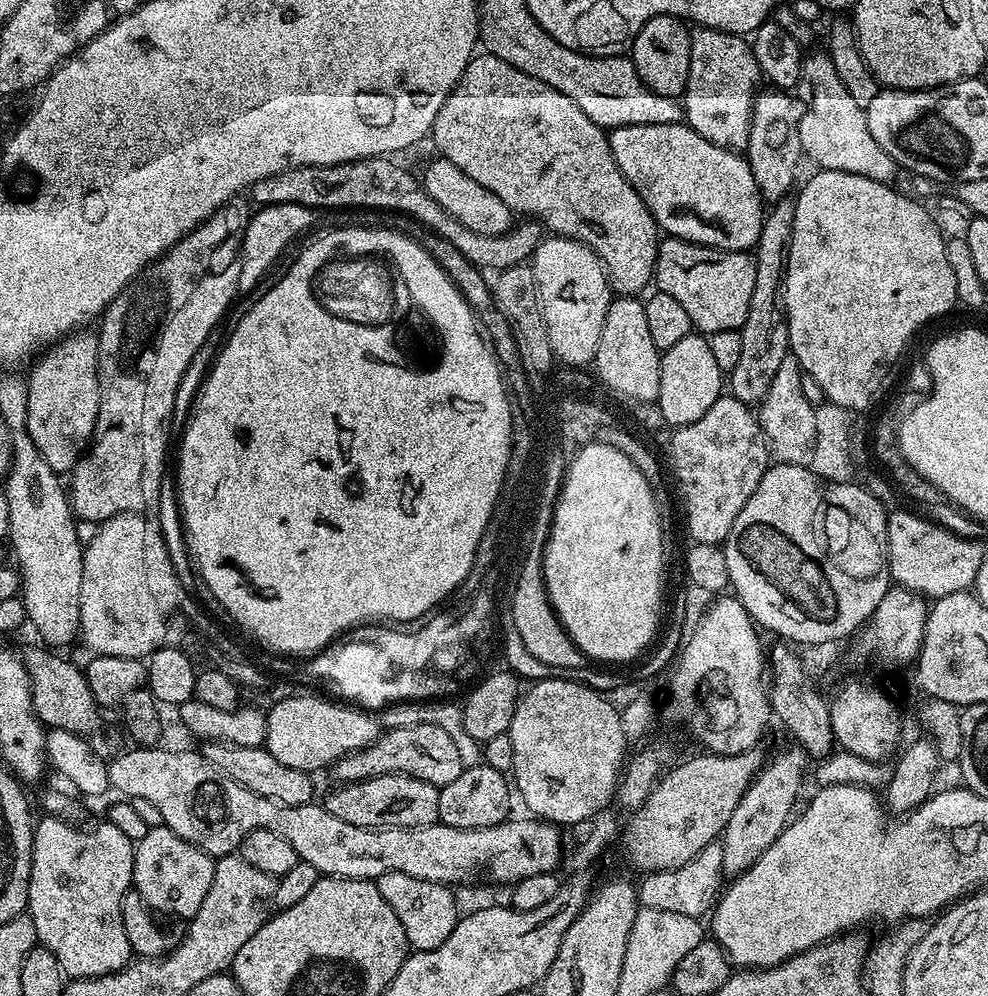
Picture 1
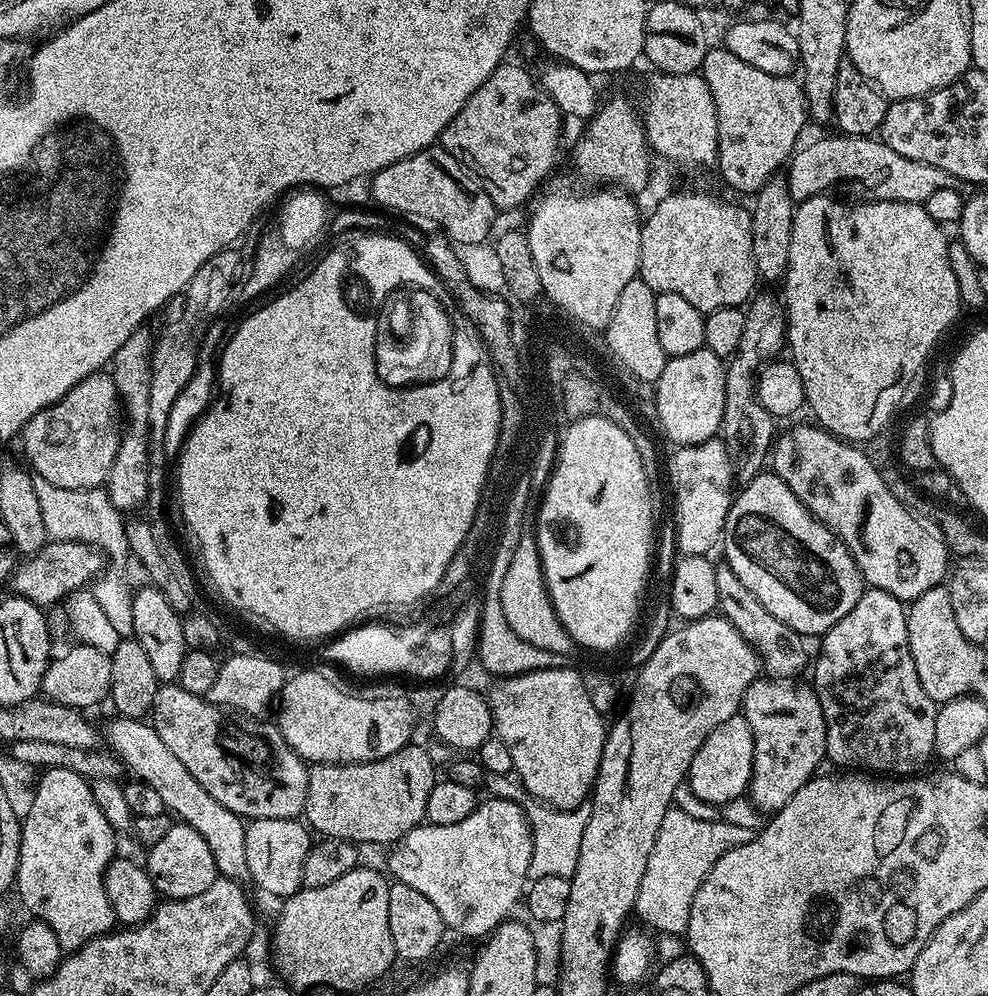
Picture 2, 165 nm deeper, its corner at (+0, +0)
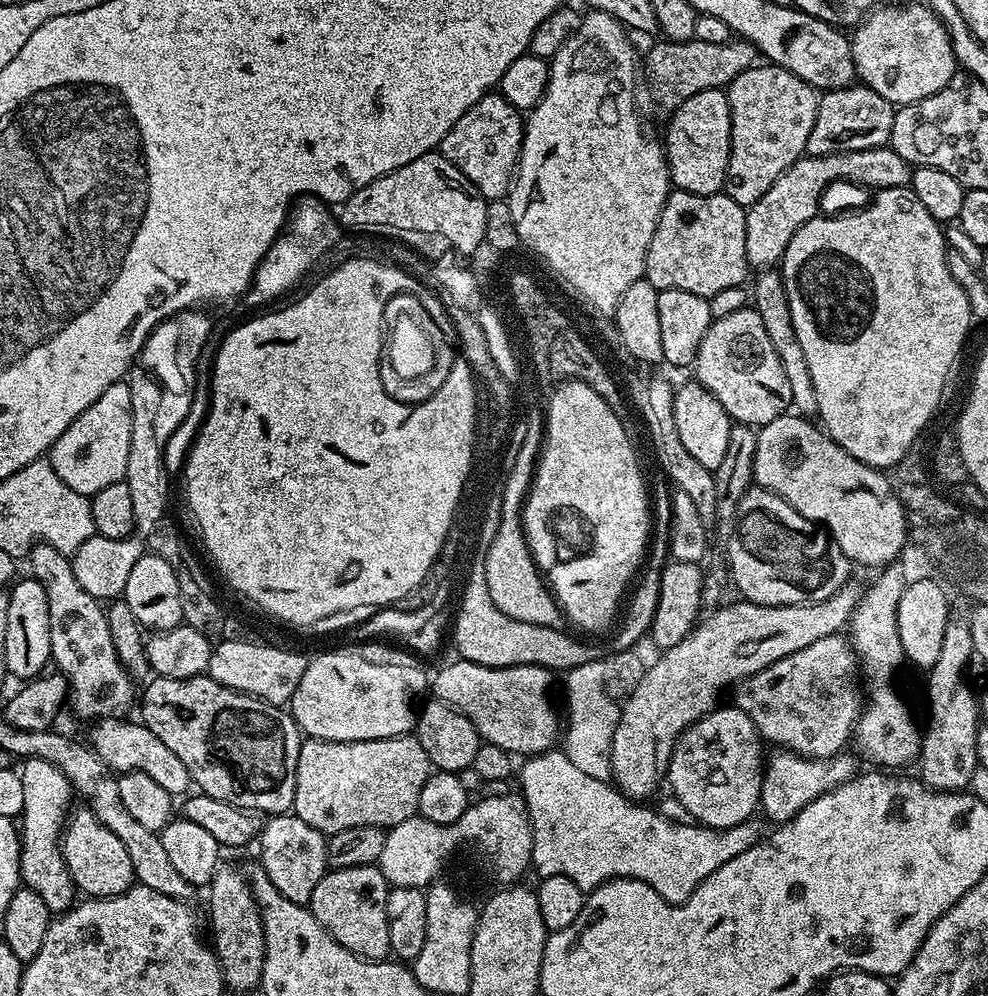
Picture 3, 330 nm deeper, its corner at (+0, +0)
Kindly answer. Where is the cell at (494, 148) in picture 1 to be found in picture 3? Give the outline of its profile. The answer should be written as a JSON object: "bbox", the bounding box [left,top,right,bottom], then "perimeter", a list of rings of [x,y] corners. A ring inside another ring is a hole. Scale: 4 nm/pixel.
{"bbox":[439,94,524,201],"perimeter":[[[489,94],[474,102],[454,126],[442,138],[439,153],[450,163],[458,166],[470,182],[484,196],[487,201],[503,200],[516,175],[520,158],[520,147],[524,137],[524,120],[521,113],[514,106],[506,102],[506,98],[499,94]]]}

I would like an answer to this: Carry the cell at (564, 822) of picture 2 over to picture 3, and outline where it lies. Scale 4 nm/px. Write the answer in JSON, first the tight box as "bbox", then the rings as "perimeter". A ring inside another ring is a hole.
{"bbox":[518,750,766,904],"perimeter":[[[549,750],[546,752],[538,752],[535,756],[529,756],[527,759],[523,761],[524,765],[519,765],[518,768],[518,776],[520,772],[520,787],[518,787],[518,792],[521,796],[524,797],[525,800],[525,806],[528,808],[528,816],[529,816],[529,822],[532,825],[532,836],[533,836],[533,852],[532,852],[532,862],[531,867],[534,869],[534,872],[536,870],[537,877],[543,878],[545,876],[565,876],[566,878],[570,878],[570,882],[575,882],[575,884],[578,885],[579,888],[586,894],[589,892],[593,892],[599,884],[602,883],[602,875],[600,876],[600,856],[602,859],[604,859],[604,876],[608,878],[619,878],[622,876],[629,876],[631,880],[641,880],[642,882],[646,882],[646,886],[650,886],[654,890],[658,890],[658,894],[660,897],[667,903],[667,904],[685,904],[685,902],[688,901],[690,898],[690,894],[694,894],[694,890],[702,883],[702,881],[708,877],[710,874],[714,874],[714,870],[718,870],[718,866],[722,866],[726,862],[730,862],[730,858],[738,858],[738,854],[742,854],[742,850],[750,850],[752,847],[755,846],[755,844],[759,844],[761,840],[764,839],[766,835],[766,829],[764,829],[765,821],[760,818],[753,818],[751,820],[747,820],[746,822],[740,822],[738,826],[734,826],[733,828],[706,828],[703,824],[699,822],[687,822],[688,824],[679,824],[676,820],[667,820],[666,817],[663,816],[660,812],[655,812],[652,808],[644,808],[648,806],[641,806],[639,803],[636,802],[629,802],[628,798],[624,795],[622,795],[619,788],[613,786],[611,783],[609,783],[608,780],[599,780],[598,778],[594,778],[591,776],[591,774],[586,774],[582,770],[578,770],[578,766],[574,766],[574,762],[570,762],[570,758],[566,755],[563,750]],[[600,832],[616,832],[613,834],[612,837],[608,840],[608,845],[605,846],[604,849],[600,852]]]}

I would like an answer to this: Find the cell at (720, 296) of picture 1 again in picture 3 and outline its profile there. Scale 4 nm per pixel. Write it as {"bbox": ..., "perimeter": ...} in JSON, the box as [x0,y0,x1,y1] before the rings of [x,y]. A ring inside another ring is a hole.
{"bbox":[644,191,750,298],"perimeter":[[[669,191],[654,238],[650,238],[644,275],[658,290],[686,290],[709,298],[718,294],[718,290],[743,285],[750,276],[746,258],[745,205],[734,202],[734,198],[726,194],[703,196]]]}

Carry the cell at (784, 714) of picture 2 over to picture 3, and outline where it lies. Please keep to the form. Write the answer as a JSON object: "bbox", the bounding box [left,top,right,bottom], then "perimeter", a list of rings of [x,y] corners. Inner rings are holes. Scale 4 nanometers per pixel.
{"bbox":[735,635,862,760],"perimeter":[[[843,635],[827,636],[826,638],[818,638],[818,642],[810,642],[810,646],[806,646],[806,650],[798,650],[794,654],[790,654],[786,658],[782,658],[778,662],[774,662],[770,666],[766,666],[758,674],[749,676],[735,689],[736,700],[735,707],[740,708],[750,718],[750,722],[754,722],[757,732],[765,741],[768,740],[772,746],[779,746],[781,749],[796,752],[800,756],[809,756],[812,760],[829,760],[832,756],[839,756],[849,747],[850,741],[853,739],[853,732],[856,728],[856,721],[860,717],[862,709],[862,692],[856,689],[856,684],[850,677],[858,672],[857,654],[853,652],[851,643]]]}

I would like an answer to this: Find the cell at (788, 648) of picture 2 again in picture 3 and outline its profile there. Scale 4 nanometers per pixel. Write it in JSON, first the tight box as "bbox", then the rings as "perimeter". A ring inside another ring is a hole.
{"bbox":[640,380,716,530],"perimeter":[[[652,380],[644,388],[644,397],[640,400],[640,416],[648,427],[648,436],[652,439],[652,452],[660,463],[660,468],[672,479],[672,488],[690,497],[694,502],[694,510],[698,510],[698,518],[702,518],[702,526],[706,530],[716,526],[716,496],[713,469],[702,466],[682,446],[682,437],[678,435],[678,426],[674,423],[674,398],[676,393],[673,385],[664,380]]]}

